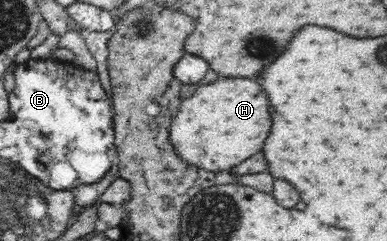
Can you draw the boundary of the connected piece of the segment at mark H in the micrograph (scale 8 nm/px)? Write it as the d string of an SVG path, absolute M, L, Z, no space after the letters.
M221 78L213 84L197 88L197 92L190 98L181 101L179 110L169 127L169 141L183 161L187 161L199 169L218 173L223 170L231 171L239 162L243 162L249 156L253 156L255 152L259 152L265 138L269 136L269 130L271 130L269 100L267 100L263 88L249 78Z

